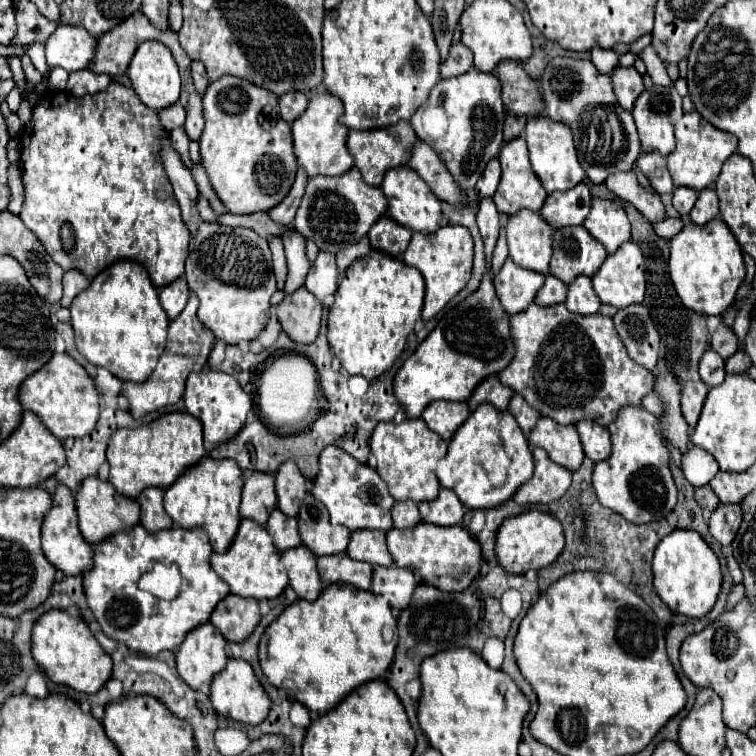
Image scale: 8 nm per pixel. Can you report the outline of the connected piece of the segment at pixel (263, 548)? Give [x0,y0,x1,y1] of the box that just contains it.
[210,518,288,600]

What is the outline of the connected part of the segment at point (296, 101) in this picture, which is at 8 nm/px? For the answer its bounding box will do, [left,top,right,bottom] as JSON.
[280,92,308,122]

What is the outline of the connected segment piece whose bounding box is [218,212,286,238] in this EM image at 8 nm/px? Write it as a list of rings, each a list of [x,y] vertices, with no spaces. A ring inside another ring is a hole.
[[[254,212],[254,214],[244,214],[244,216],[234,216],[234,214],[222,214],[222,218],[218,220],[220,224],[226,224],[226,226],[244,226],[244,228],[252,228],[254,232],[262,232],[260,236],[262,238],[268,238],[268,236],[280,236],[286,228],[284,226],[278,226],[274,224],[266,212]]]

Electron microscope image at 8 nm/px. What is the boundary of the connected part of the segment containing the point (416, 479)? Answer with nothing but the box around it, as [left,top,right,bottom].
[370,418,448,500]

